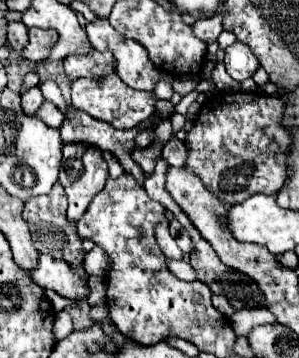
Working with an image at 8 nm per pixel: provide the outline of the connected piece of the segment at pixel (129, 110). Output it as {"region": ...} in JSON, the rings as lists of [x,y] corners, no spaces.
{"region":[[[110,74],[106,78],[92,78],[92,80],[80,78],[78,82],[72,82],[72,106],[88,112],[98,120],[112,124],[118,130],[130,130],[140,122],[148,120],[154,114],[154,102],[156,102],[154,94],[130,90],[116,74]]]}

